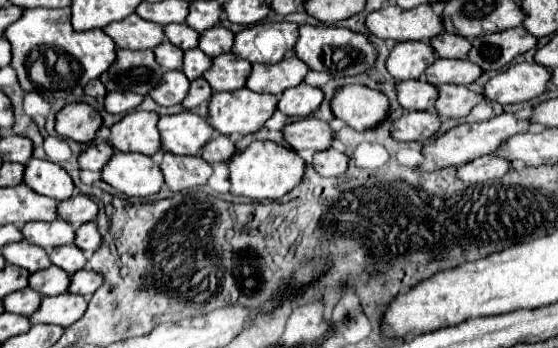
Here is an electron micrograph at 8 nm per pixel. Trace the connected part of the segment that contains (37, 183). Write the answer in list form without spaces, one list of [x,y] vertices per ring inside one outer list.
[[[31,158],[23,170],[23,184],[35,190],[41,196],[49,196],[55,200],[71,198],[75,184],[71,176],[59,166],[49,160],[35,160]]]

